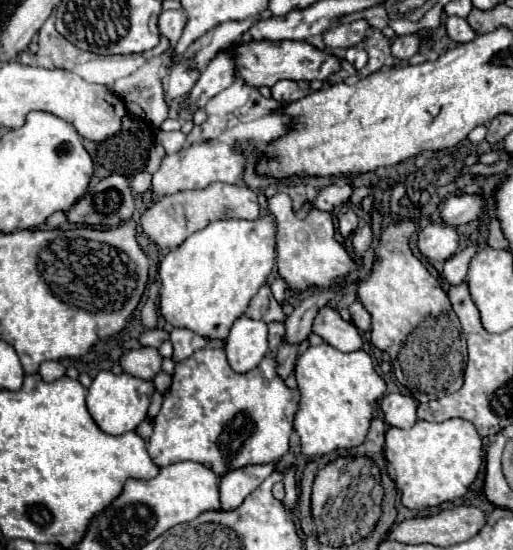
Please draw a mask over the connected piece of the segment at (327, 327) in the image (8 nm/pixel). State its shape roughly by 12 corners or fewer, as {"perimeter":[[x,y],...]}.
{"perimeter":[[330,306],[314,320],[314,334],[340,352],[356,352],[362,338]]}

